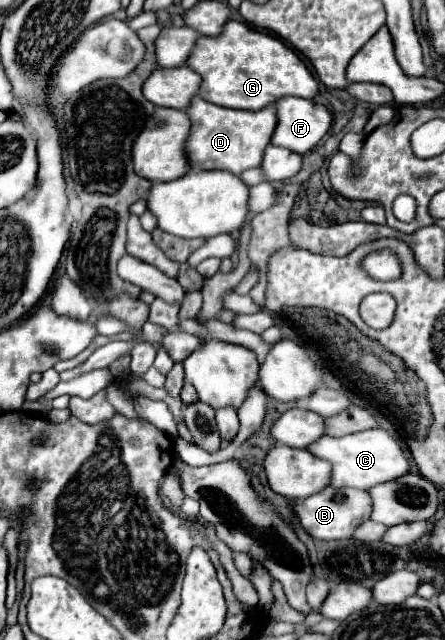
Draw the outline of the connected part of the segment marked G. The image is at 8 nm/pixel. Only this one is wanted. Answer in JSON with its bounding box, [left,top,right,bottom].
[187,21,317,109]

